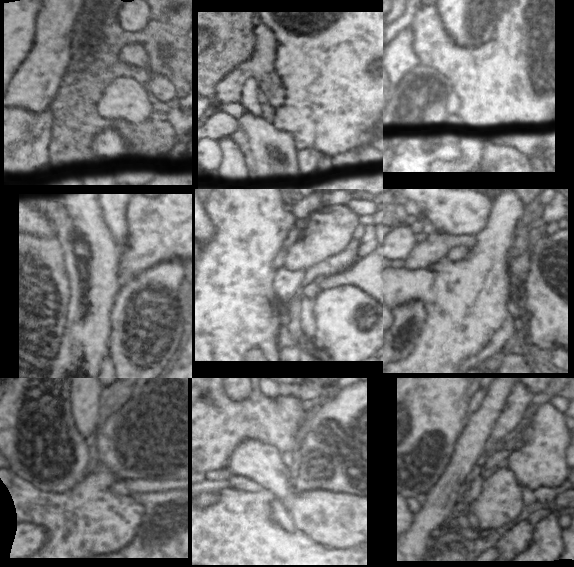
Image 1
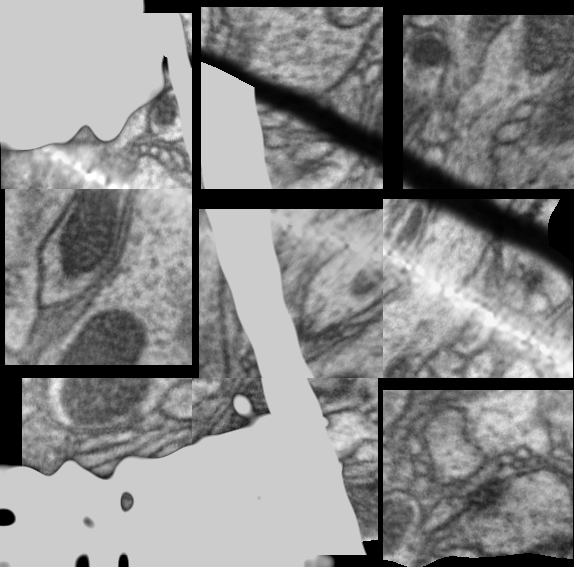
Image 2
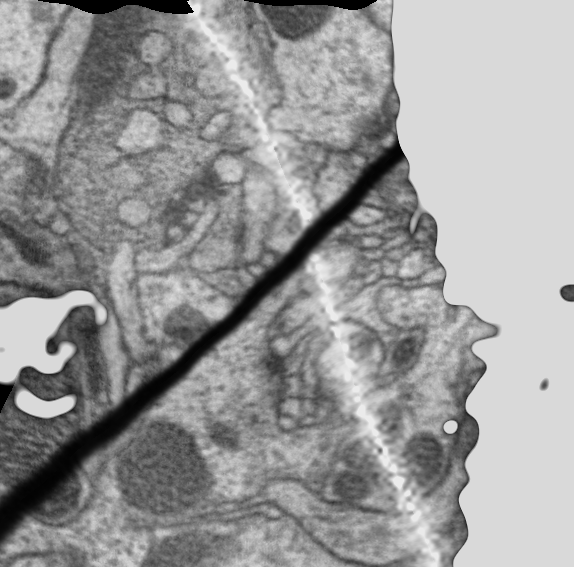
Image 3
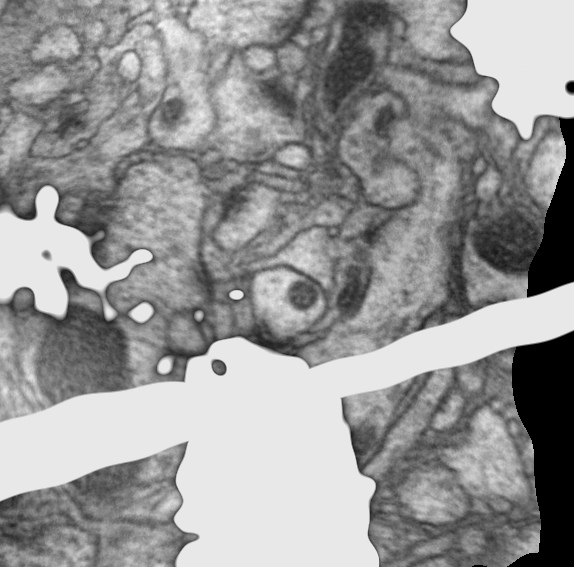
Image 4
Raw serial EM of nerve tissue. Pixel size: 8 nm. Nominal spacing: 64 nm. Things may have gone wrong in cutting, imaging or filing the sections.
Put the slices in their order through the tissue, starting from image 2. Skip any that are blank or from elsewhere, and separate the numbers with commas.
2, 4, 1, 3

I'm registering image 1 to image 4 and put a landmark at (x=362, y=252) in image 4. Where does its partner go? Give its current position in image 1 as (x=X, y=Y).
(x=424, y=283)

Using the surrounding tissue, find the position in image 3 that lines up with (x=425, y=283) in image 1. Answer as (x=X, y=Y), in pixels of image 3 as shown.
(x=429, y=299)

